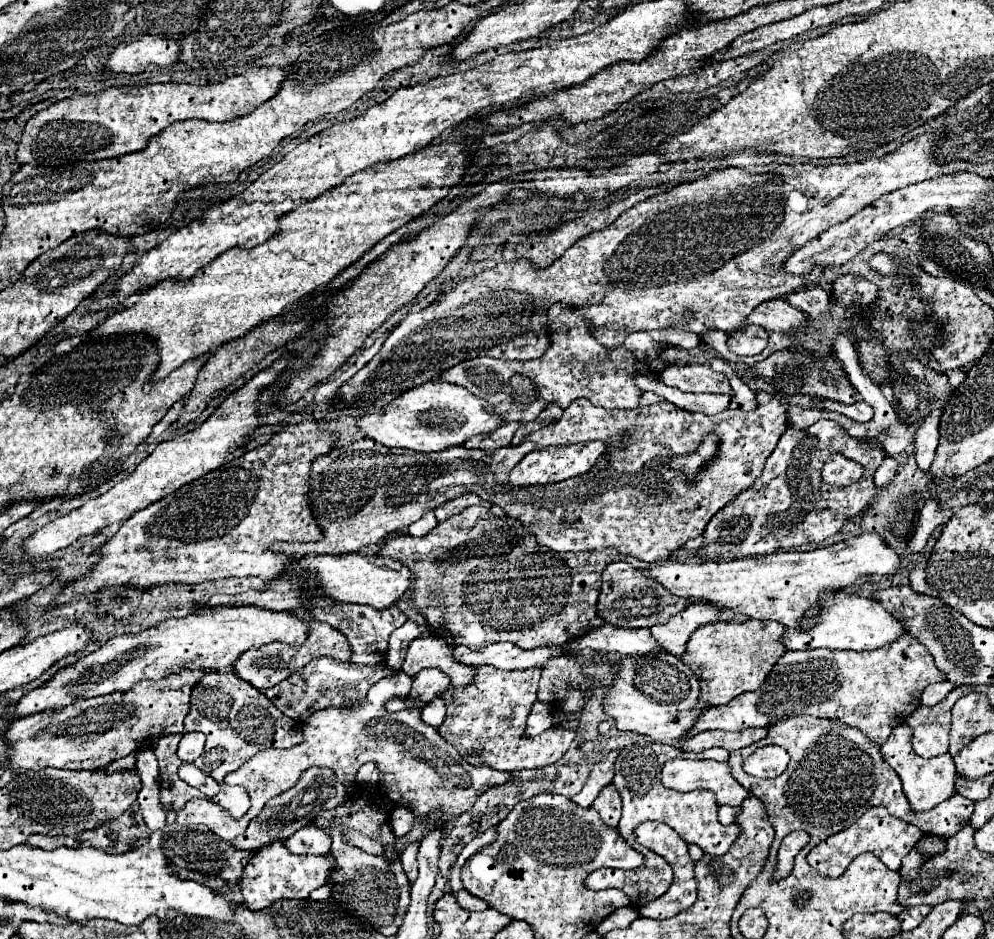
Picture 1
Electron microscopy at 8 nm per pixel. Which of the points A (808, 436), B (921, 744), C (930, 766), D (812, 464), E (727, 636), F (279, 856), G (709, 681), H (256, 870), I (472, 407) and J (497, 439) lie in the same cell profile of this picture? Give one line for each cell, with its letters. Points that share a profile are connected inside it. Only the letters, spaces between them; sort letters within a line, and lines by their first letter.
A D
B
C
E G
F H
I
J

